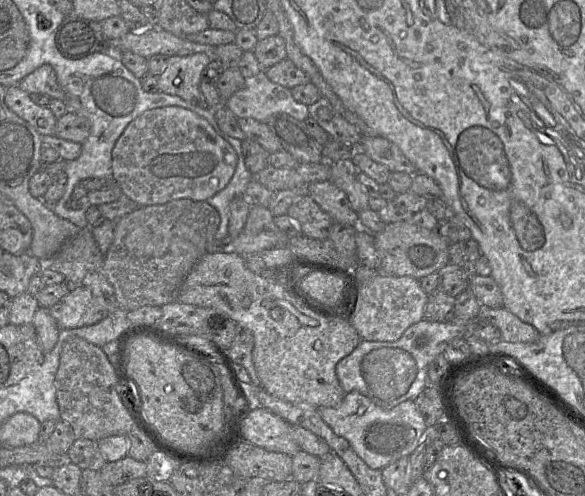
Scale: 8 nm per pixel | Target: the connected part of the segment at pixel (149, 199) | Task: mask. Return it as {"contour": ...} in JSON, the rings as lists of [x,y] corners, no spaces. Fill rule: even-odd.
{"contour":[[[166,106],[146,110],[126,126],[113,147],[111,181],[120,189],[122,196],[129,199],[135,206],[160,205],[172,200],[184,198],[195,201],[206,201],[228,184],[234,174],[236,166],[237,155],[235,150],[226,140],[217,134],[207,120],[180,106]]]}

